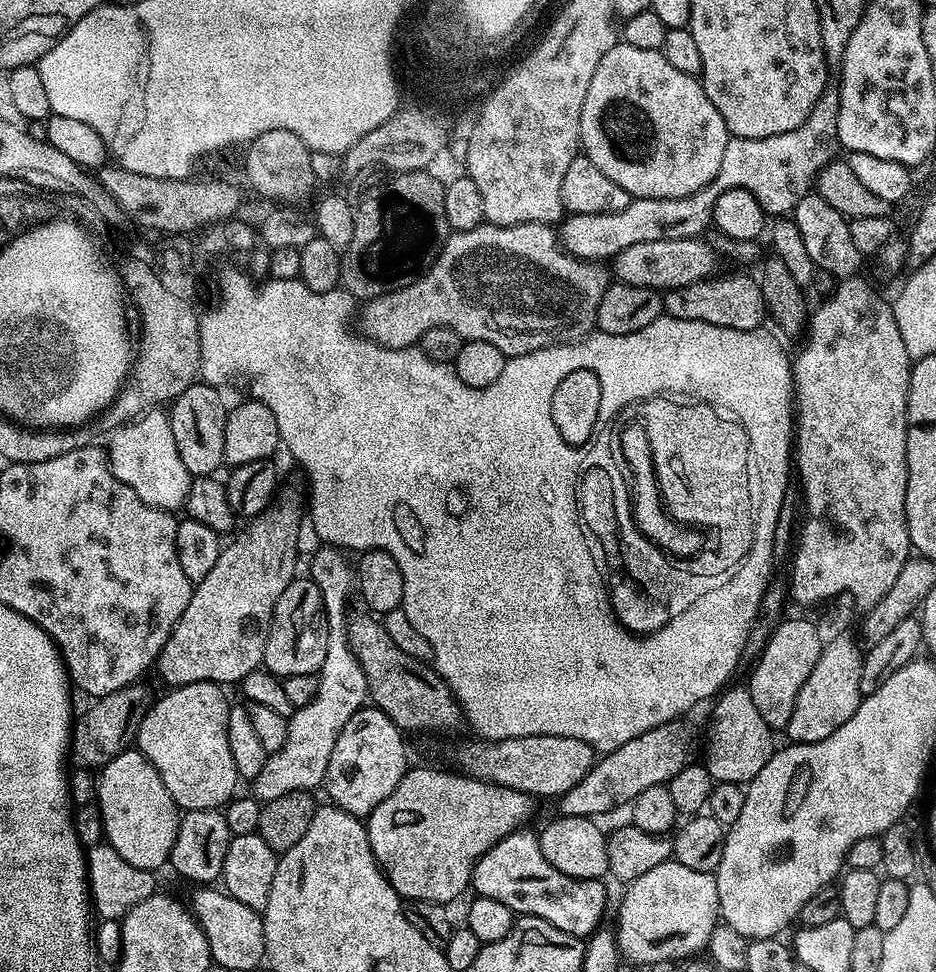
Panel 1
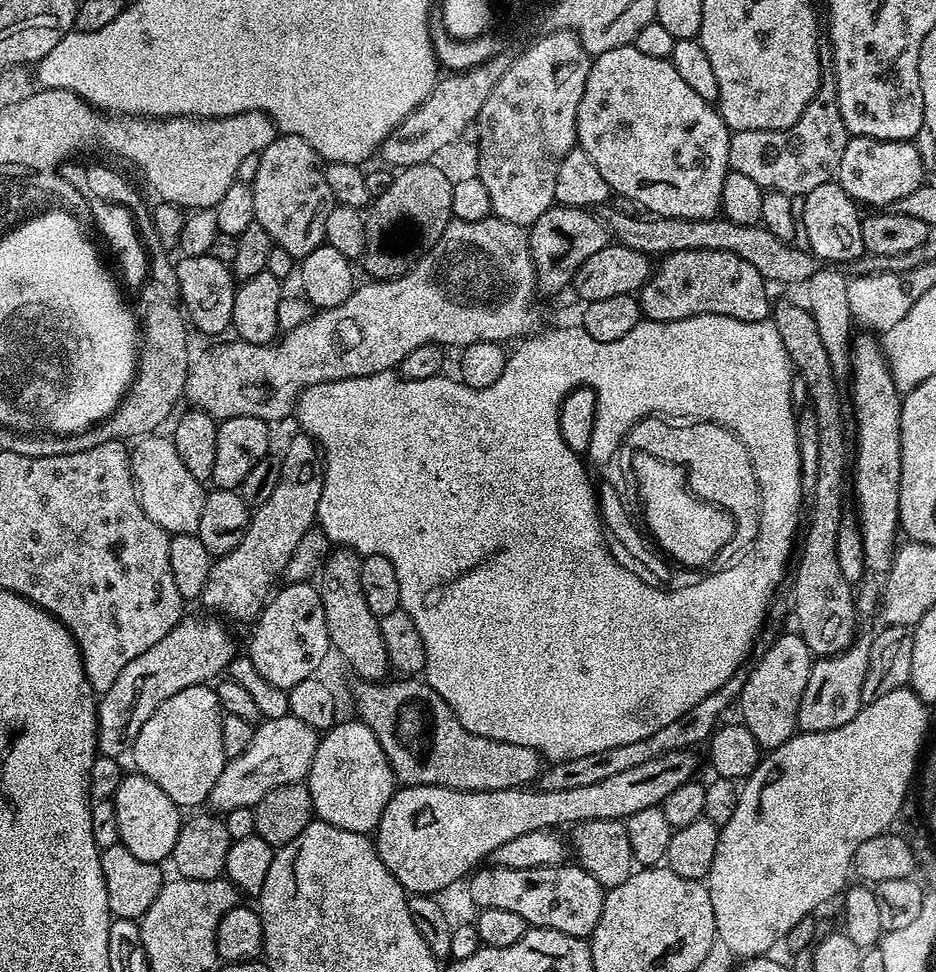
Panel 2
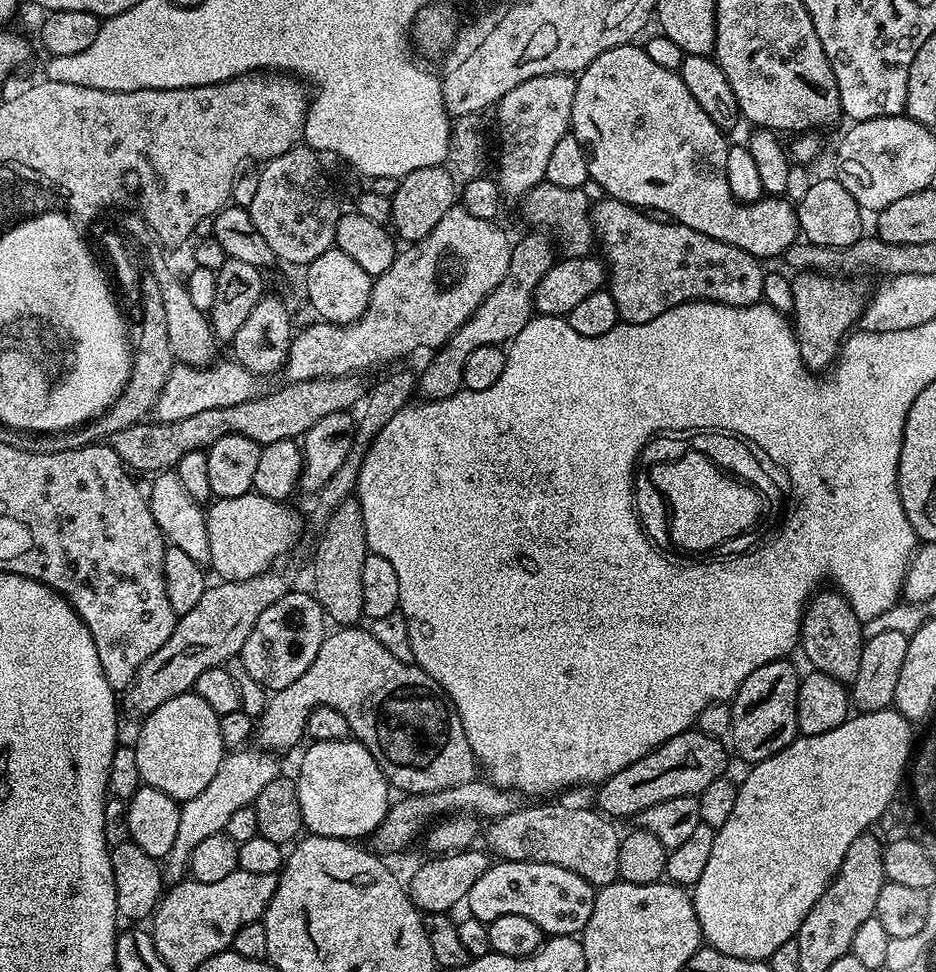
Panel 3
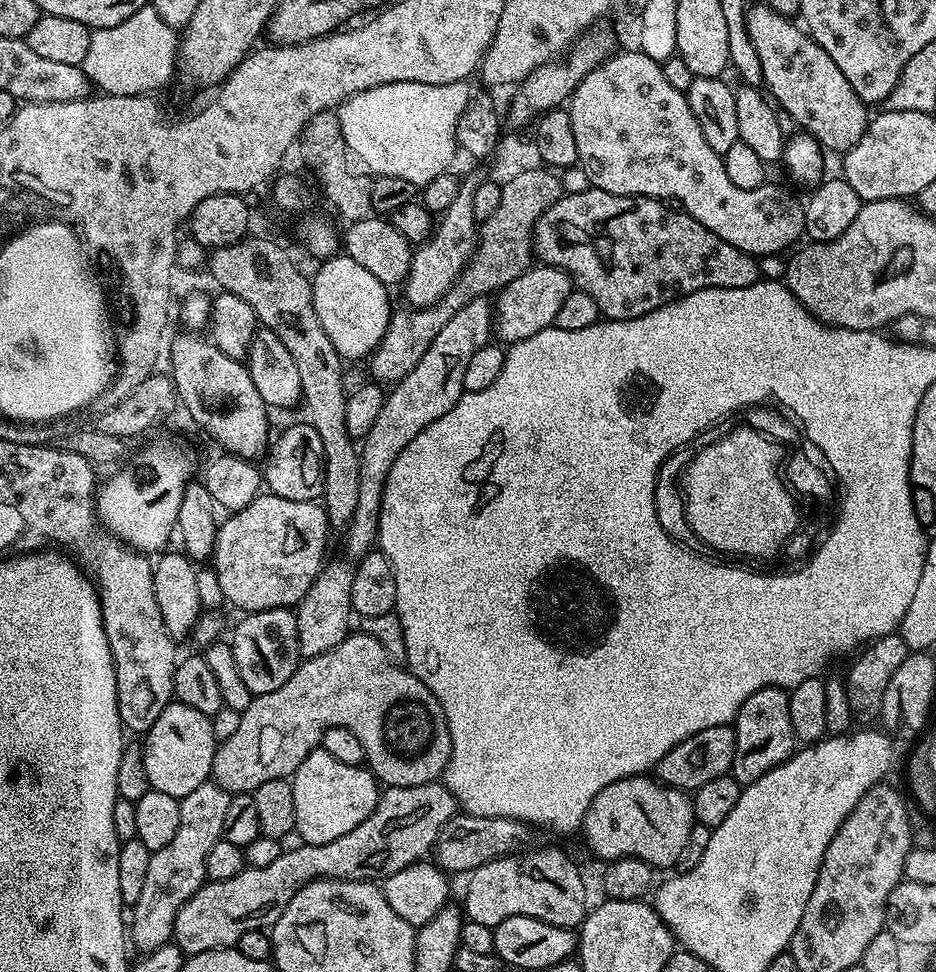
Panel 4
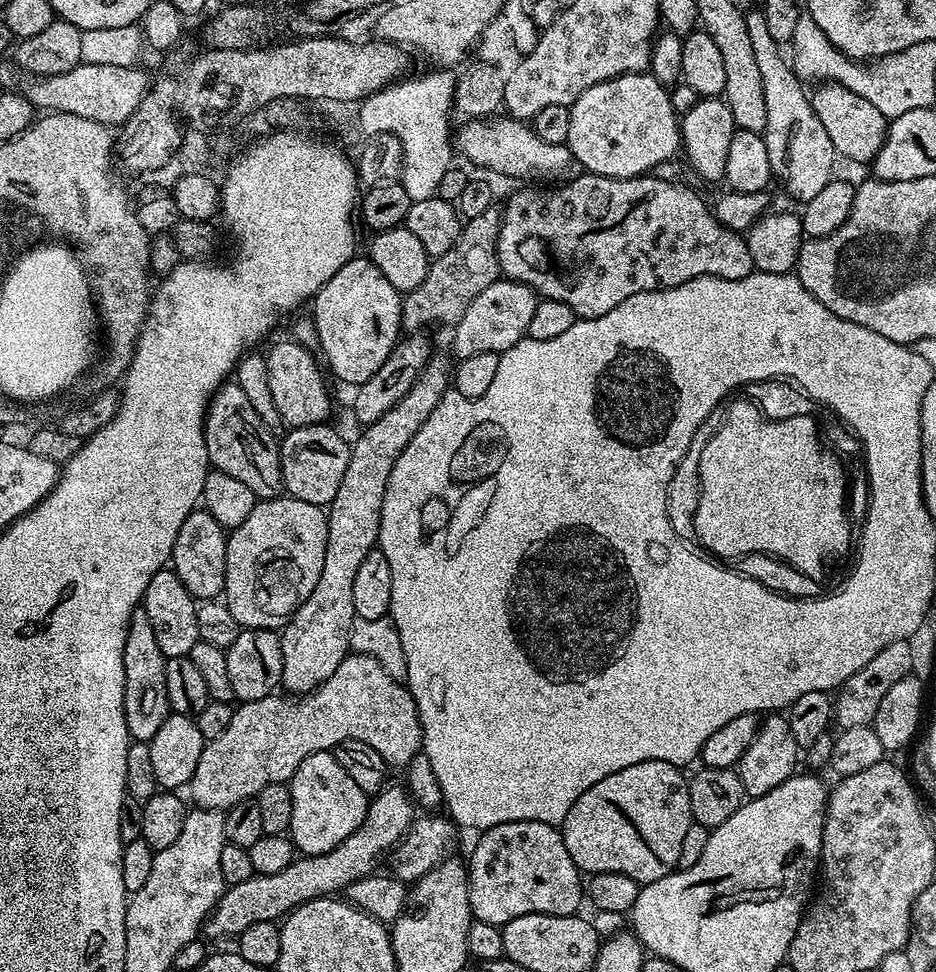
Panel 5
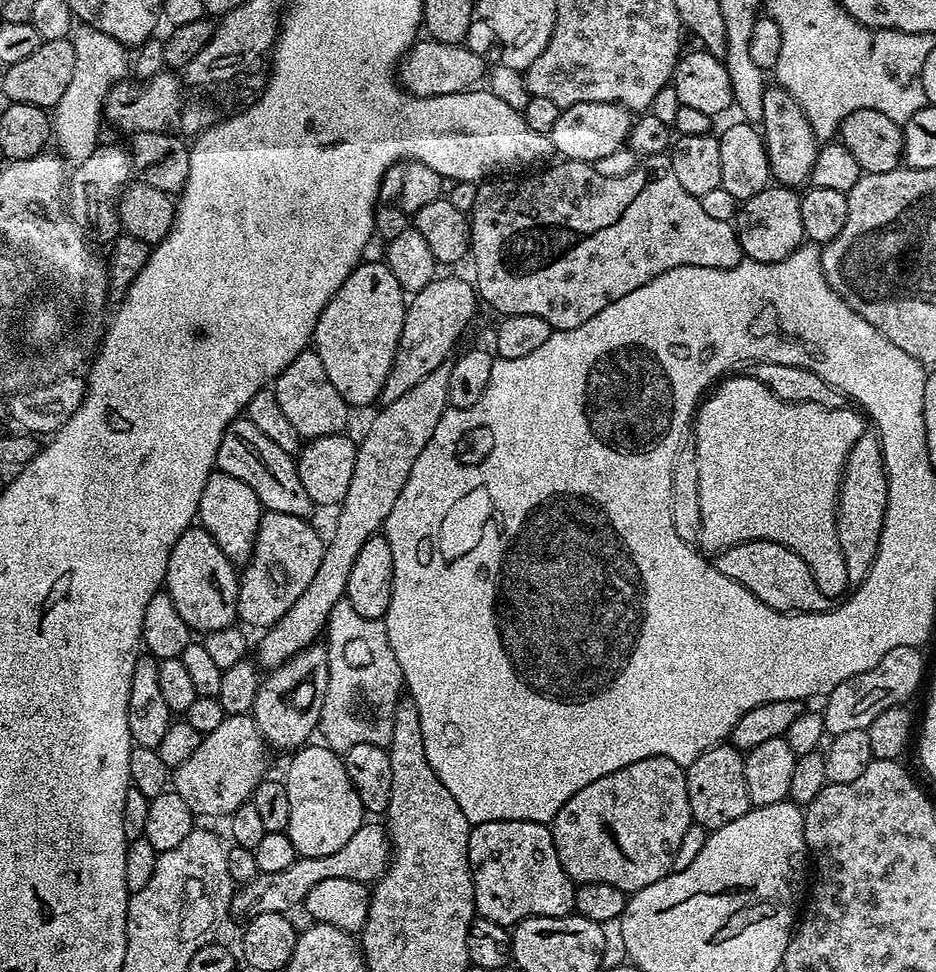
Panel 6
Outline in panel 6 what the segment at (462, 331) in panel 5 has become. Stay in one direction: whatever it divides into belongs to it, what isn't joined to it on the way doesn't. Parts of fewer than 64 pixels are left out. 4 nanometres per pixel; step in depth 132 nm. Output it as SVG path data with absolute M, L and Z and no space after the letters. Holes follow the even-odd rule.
M451 363L438 366L414 390L406 390L402 398L383 405L380 413L372 420L364 441L359 441L354 462L354 478L350 482L350 490L346 490L346 498L338 506L340 512L336 516L336 525L332 528L332 537L327 537L322 566L318 566L318 574L314 574L314 582L302 590L302 598L278 618L278 622L263 633L260 645L255 645L254 660L261 669L273 670L286 663L294 654L303 648L317 643L325 635L328 619L332 617L334 606L345 599L350 578L350 566L354 566L354 558L358 558L358 550L366 546L372 536L383 529L388 520L390 510L394 510L394 502L398 502L398 494L406 486L406 478L410 478L410 470L414 470L414 462L418 462L418 454L426 450L426 442L430 442L430 434L434 434L434 426L438 426L438 418L448 409L448 387L450 386Z

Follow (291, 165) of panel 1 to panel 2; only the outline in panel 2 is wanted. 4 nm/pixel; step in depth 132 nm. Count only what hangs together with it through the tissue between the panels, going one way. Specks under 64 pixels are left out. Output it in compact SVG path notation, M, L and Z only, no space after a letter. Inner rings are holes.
M280 134L259 152L256 162L256 173L250 178L255 221L266 230L275 247L286 250L294 260L301 260L325 243L326 218L337 205L326 182L322 158L310 142Z

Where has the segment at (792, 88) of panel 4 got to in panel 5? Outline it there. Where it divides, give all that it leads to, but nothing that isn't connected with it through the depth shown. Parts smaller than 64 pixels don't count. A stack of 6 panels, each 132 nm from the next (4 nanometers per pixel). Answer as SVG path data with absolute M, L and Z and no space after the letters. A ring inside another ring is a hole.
M834 83L817 88L820 89L816 93L814 91L811 93L811 101L823 129L833 142L834 152L841 157L844 155L846 159L853 160L856 164L871 165L878 150L882 150L884 135L888 132L890 123L889 117L884 116L882 110L878 110L878 106L866 102L866 98L854 94L854 90L846 90Z

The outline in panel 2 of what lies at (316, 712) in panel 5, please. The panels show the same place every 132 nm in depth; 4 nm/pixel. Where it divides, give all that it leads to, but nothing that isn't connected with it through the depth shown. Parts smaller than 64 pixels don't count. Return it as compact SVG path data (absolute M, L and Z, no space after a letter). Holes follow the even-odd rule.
M420 678L364 682L356 692L359 719L374 730L401 785L442 786L463 792L524 788L542 771L542 757L528 746L498 742L470 734L454 710Z

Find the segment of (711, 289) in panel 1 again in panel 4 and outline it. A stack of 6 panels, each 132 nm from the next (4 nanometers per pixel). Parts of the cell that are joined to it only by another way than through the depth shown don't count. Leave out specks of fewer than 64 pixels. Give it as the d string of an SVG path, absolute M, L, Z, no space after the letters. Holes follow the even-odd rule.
M589 186L585 192L570 192L562 195L560 200L554 202L554 204L538 218L532 234L532 247L535 255L539 257L543 263L553 264L555 268L560 268L572 279L573 285L575 285L579 291L590 294L590 298L594 298L594 302L598 302L598 310L600 311L601 317L606 320L633 320L639 316L650 314L670 302L680 300L684 296L694 294L698 290L754 286L756 281L761 279L757 257L738 250L738 246L730 246L730 242L722 242L722 238L718 238L718 234L706 230L706 226L702 226L702 222L698 222L690 213L681 210L679 207L669 206L665 201L655 200L649 196L619 196L618 194L610 194L606 190L591 186Z

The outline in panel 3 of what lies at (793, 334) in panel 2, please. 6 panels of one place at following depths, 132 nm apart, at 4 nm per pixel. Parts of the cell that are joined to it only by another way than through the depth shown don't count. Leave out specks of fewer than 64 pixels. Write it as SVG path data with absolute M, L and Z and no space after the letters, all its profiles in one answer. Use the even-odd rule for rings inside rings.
M829 588L817 591L805 605L803 622L800 624L801 653L804 652L807 660L812 664L811 669L826 674L827 677L834 678L840 684L848 686L858 676L859 660L862 659L864 649L863 621L858 619L854 610L849 606L849 602L843 595L835 589Z

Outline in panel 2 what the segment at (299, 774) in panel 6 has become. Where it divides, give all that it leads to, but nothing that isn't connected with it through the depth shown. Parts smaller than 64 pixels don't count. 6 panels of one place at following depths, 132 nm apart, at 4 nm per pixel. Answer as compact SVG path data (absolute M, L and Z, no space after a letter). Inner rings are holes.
M359 718L337 722L319 737L314 762L306 783L312 799L312 811L330 826L351 832L371 833L380 824L382 814L398 787L390 762L374 736L374 730Z

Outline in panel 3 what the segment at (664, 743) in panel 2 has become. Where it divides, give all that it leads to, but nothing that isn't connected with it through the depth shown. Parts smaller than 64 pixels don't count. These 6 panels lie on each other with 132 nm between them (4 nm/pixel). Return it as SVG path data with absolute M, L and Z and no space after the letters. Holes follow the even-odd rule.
M484 778L462 782L462 786L450 786L446 790L438 790L437 792L408 794L400 799L404 800L398 801L397 804L395 801L389 807L386 818L374 833L374 840L377 840L388 852L400 852L407 844L414 843L416 839L417 843L425 829L441 818L459 814L477 818L488 816L487 819L489 821L494 821L506 814L514 814L514 810L522 810L526 806L525 797L521 793L509 792L507 788L494 786Z

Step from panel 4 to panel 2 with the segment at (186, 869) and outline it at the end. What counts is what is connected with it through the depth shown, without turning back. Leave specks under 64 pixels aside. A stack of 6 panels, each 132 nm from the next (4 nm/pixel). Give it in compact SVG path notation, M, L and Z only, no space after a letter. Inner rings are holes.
M291 714L287 716L283 716L282 718L274 718L273 720L264 720L263 723L259 725L252 733L252 740L249 742L246 750L242 754L238 754L237 756L231 757L225 763L224 769L222 770L222 774L218 774L218 782L214 784L214 790L210 790L210 794L207 798L207 803L209 805L213 804L215 811L220 814L226 814L230 810L234 810L235 808L251 808L255 809L255 806L258 802L262 802L262 798L266 798L266 794L270 794L270 790L274 790L278 786L282 786L283 784L299 784L301 781L307 777L308 771L310 770L310 766L314 762L314 754L316 753L316 746L318 743L318 732L317 729L311 728L310 726L306 726L306 722L298 722L298 718L294 718Z

